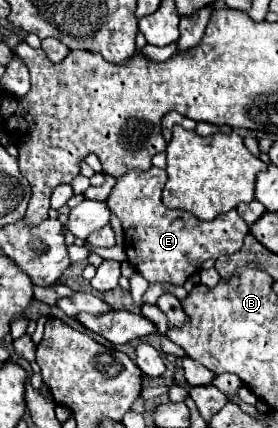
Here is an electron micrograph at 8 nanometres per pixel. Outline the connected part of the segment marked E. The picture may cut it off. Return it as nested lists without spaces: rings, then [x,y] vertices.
[[[152,167],[150,171],[128,171],[120,177],[108,195],[110,211],[122,221],[126,255],[136,273],[148,283],[184,285],[184,281],[200,269],[206,259],[232,255],[240,251],[242,239],[248,233],[248,223],[236,209],[218,215],[212,221],[196,219],[184,211],[172,211],[162,205],[162,189],[166,185],[166,171]]]

